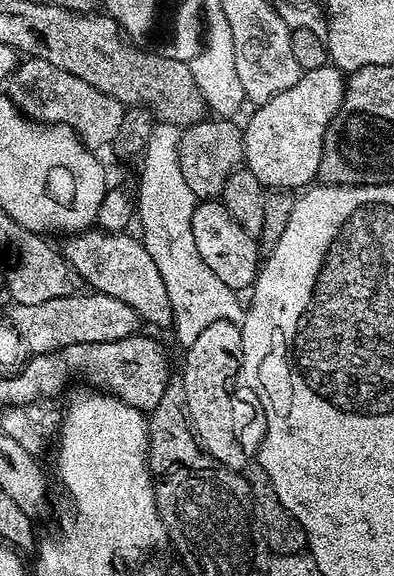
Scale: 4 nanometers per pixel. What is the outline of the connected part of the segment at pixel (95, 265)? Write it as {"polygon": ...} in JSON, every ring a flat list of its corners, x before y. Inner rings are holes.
{"polygon":[[89,227,81,232,71,234,62,245,64,258,85,286,95,292,114,295,114,299,122,299,140,317,141,322,157,325,160,329,168,329,172,324,172,304,170,295,166,295,166,283,162,283,162,274,158,271,158,263,150,259,150,251,146,251,143,240,131,232,106,233,100,228]]}

